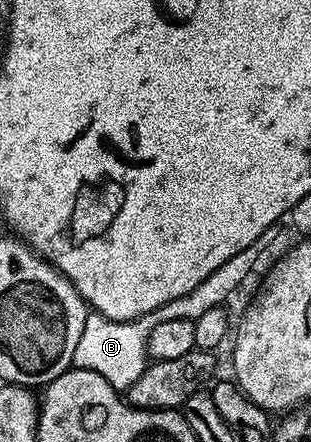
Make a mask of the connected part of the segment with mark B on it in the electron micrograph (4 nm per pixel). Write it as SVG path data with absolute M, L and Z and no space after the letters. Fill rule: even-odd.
M275 229L262 232L262 236L258 236L258 240L250 244L250 248L242 248L242 252L238 252L238 256L230 256L230 260L226 260L222 268L214 268L214 272L210 272L210 276L206 276L206 280L202 280L198 288L186 292L186 296L178 296L176 300L147 313L146 316L140 316L133 321L114 321L95 312L89 313L81 339L78 340L74 350L73 365L80 370L96 372L116 390L127 391L130 384L138 380L138 376L147 366L147 341L152 329L166 320L182 318L195 320L198 316L202 316L202 312L210 312L210 308L224 306L230 292L245 279L254 263L261 261L263 254L260 253L275 240L276 233Z

